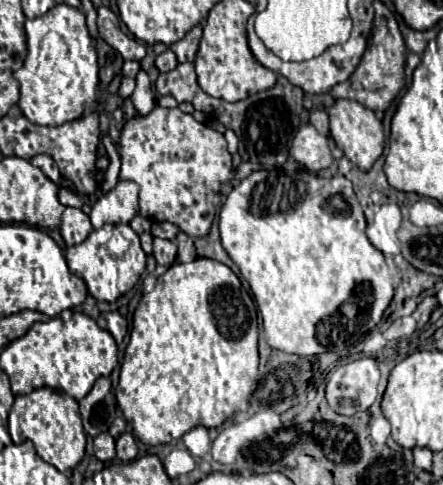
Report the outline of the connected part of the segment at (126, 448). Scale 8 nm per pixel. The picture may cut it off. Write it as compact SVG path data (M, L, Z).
M124 432L118 440L116 440L116 456L122 460L122 462L130 462L134 460L138 454L138 448L136 448L136 440L130 432Z

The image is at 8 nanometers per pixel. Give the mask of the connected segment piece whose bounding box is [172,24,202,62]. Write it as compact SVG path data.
M202 24L194 26L182 40L178 40L176 44L172 44L172 50L178 56L178 62L194 62L200 36L202 36Z

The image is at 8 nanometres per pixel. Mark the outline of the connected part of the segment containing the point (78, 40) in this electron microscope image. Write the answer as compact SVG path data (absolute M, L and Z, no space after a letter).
M62 2L60 6L54 6L52 10L48 10L48 14L26 20L26 46L28 46L28 54L26 54L24 66L14 72L14 78L20 82L18 106L32 124L62 126L66 122L80 118L86 108L92 108L96 104L96 94L100 84L98 60L96 60L92 38L86 28L86 16L80 8L72 8L66 2Z

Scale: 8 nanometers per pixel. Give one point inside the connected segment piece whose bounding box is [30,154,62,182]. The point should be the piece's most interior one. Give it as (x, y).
(43, 161)

